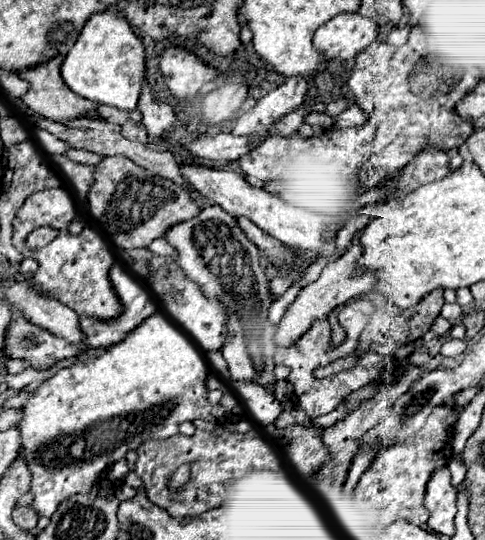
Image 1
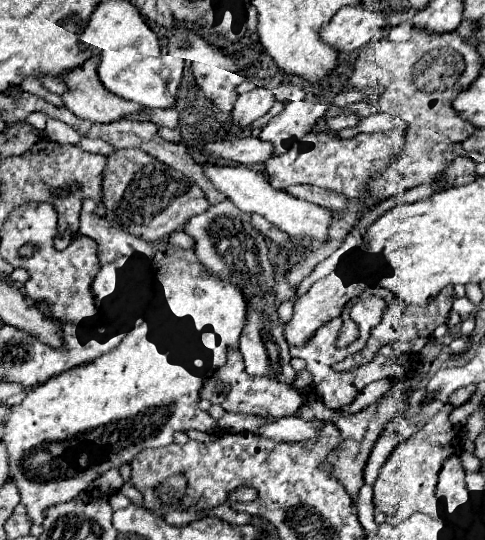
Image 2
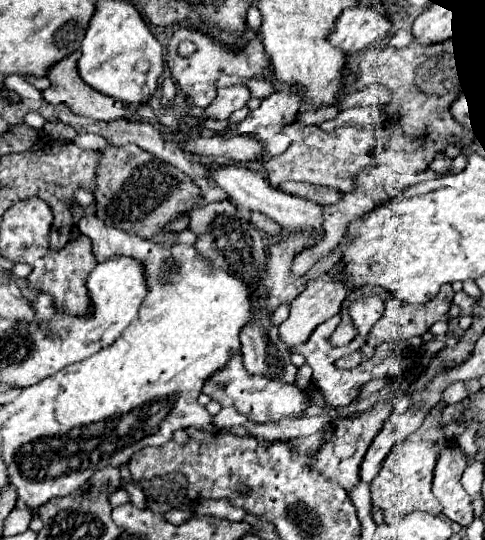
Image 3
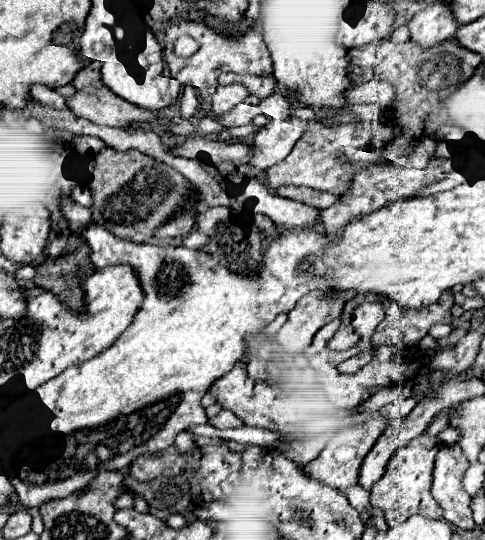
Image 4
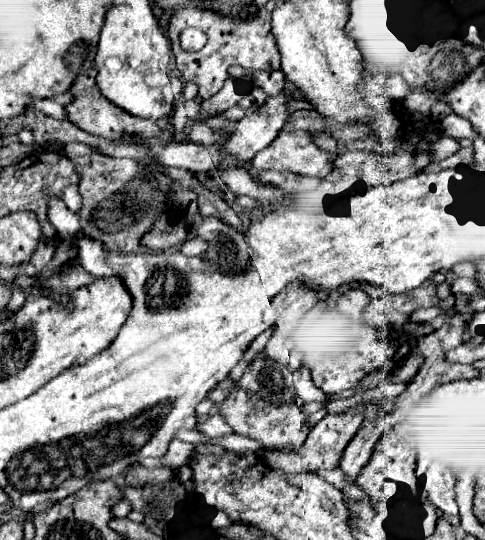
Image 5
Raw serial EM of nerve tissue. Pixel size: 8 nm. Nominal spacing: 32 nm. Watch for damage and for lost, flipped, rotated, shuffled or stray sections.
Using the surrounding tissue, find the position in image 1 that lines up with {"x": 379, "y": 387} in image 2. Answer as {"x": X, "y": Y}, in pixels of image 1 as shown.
{"x": 365, "y": 394}

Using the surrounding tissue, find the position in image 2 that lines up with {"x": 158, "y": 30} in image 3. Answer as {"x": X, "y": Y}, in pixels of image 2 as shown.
{"x": 156, "y": 26}

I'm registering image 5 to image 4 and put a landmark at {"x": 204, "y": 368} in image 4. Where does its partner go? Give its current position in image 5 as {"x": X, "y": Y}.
{"x": 197, "y": 376}

